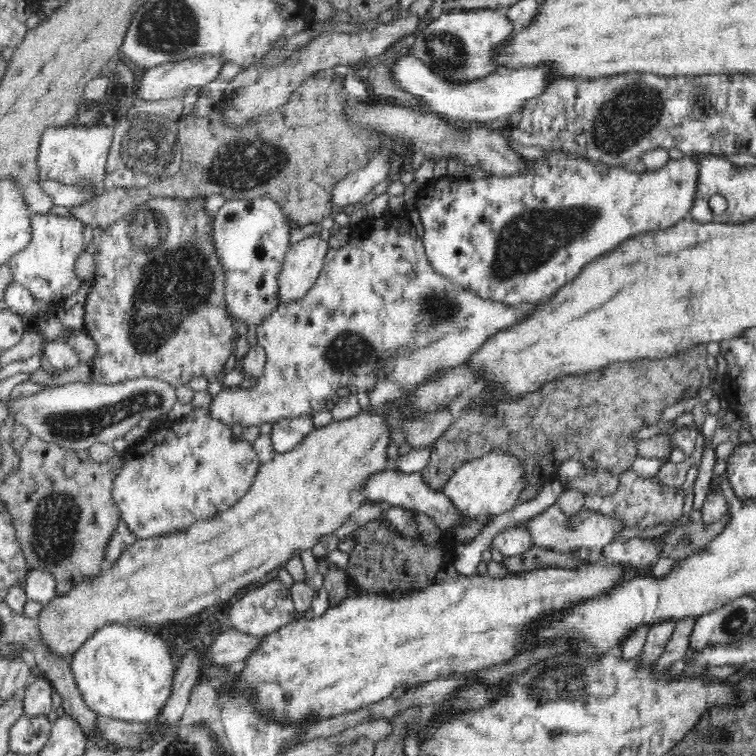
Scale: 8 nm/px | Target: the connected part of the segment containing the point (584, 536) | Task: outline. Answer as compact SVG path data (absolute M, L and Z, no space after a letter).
M557 502L516 525L521 526L529 534L533 546L552 550L564 556L572 550L577 551L578 548L586 548L591 554L597 555L608 544L618 541L618 536L626 530L624 519L620 519L616 515L606 515L598 510L588 509L588 507L584 506L568 517L566 512L558 507Z

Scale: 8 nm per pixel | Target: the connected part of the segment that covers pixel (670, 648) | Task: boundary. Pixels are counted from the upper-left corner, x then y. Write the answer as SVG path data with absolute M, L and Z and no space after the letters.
M688 616L688 618L676 623L673 633L665 646L664 652L654 662L654 670L656 670L658 674L660 674L660 672L667 673L674 662L685 657L694 624L696 623L692 616Z

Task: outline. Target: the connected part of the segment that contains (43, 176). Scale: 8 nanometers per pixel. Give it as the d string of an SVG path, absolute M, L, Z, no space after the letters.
M98 122L90 126L50 126L42 131L38 144L37 167L39 181L52 180L61 183L94 183L96 194L102 194L110 186L106 180L105 162L113 140L114 123Z

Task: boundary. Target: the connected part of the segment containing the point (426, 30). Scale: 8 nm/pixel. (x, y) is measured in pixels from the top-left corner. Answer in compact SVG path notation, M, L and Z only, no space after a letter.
M446 11L435 14L417 32L410 54L429 65L438 76L460 85L502 72L504 68L497 64L498 52L512 42L514 34L514 25L505 12Z

